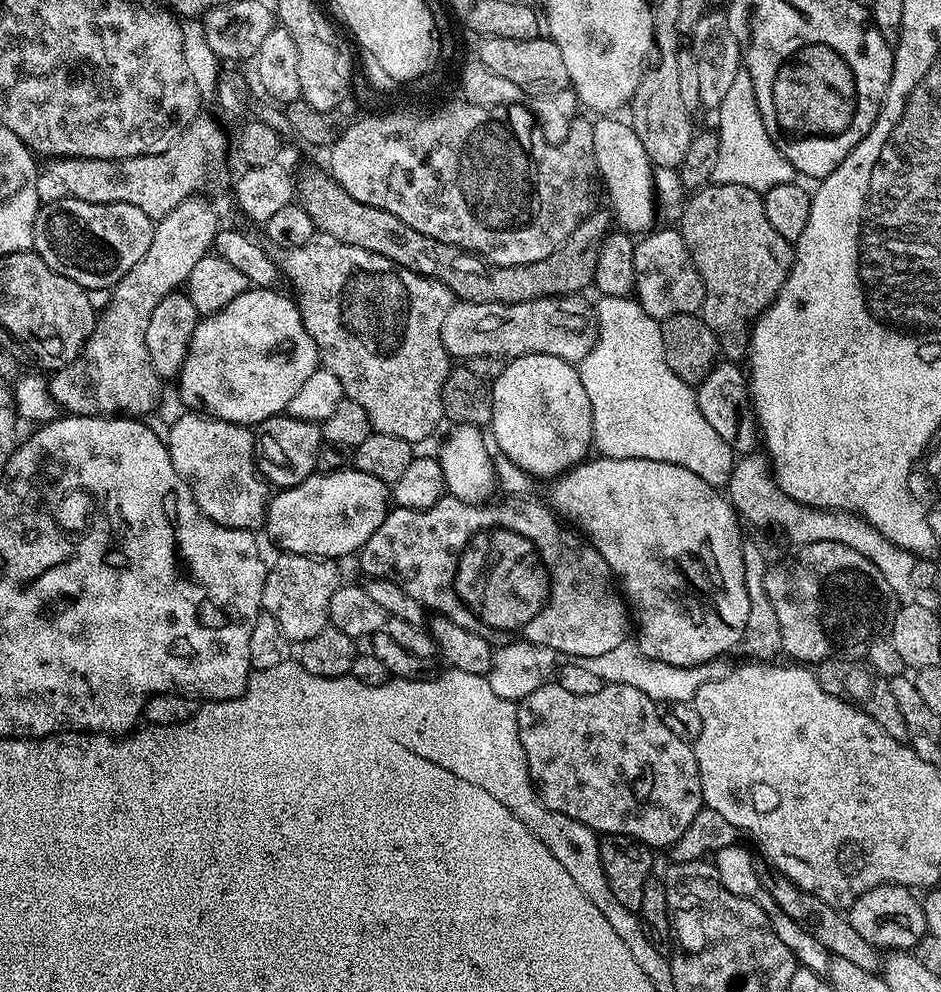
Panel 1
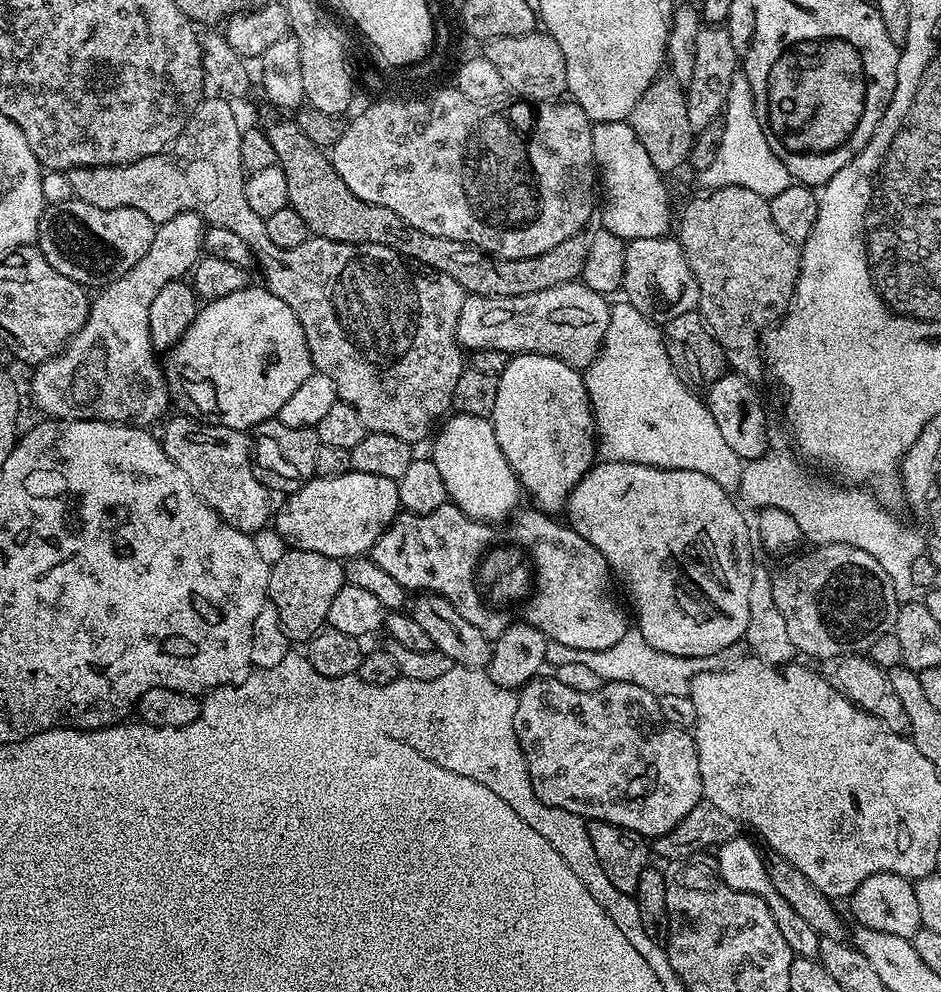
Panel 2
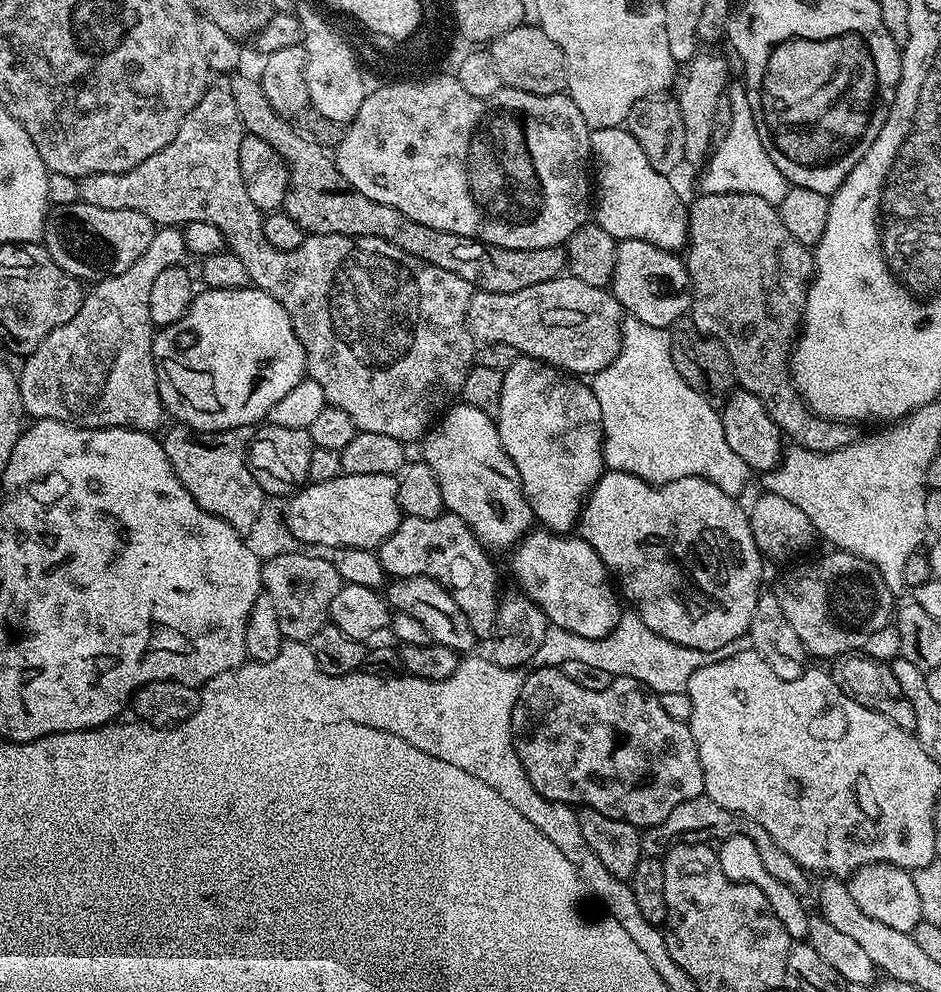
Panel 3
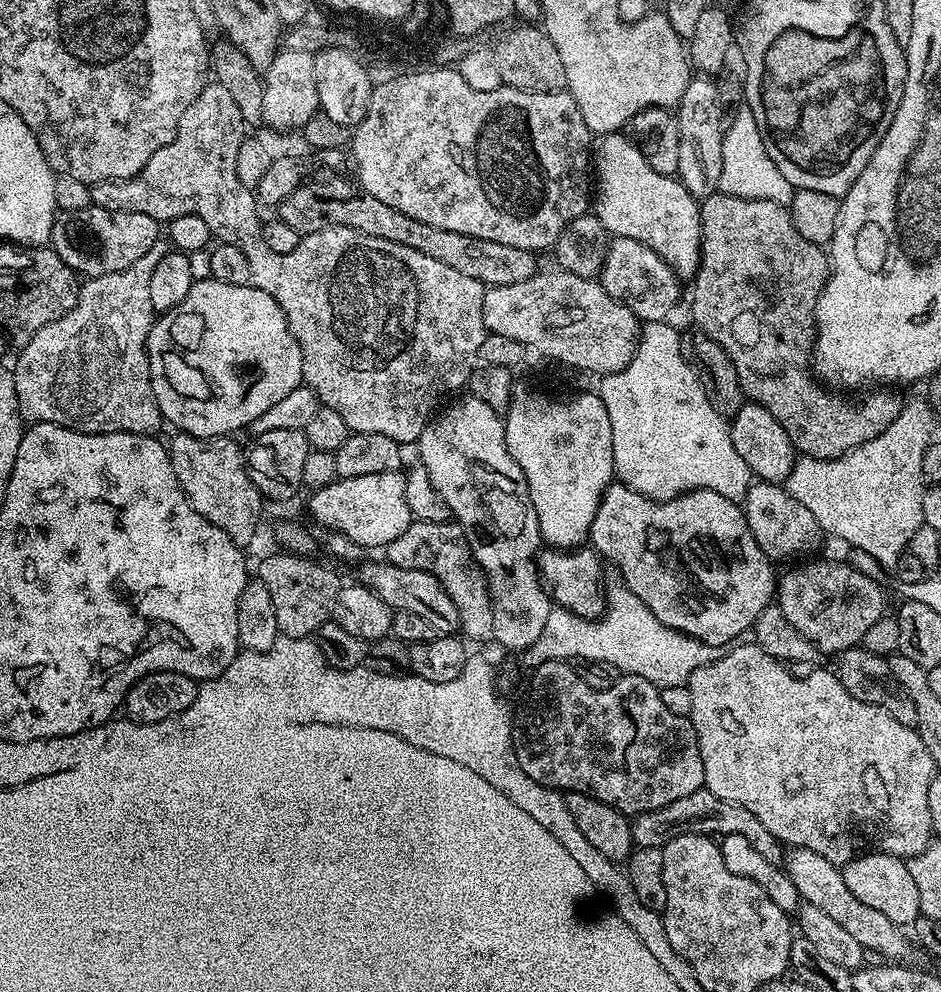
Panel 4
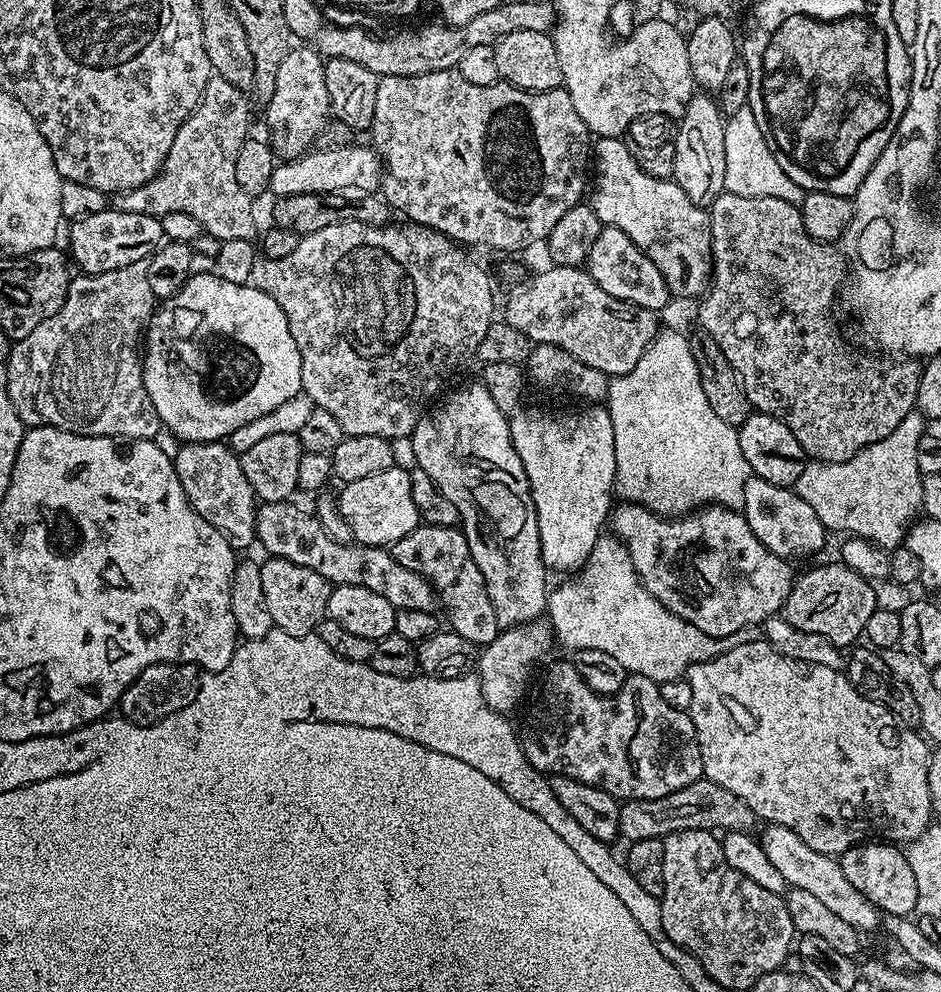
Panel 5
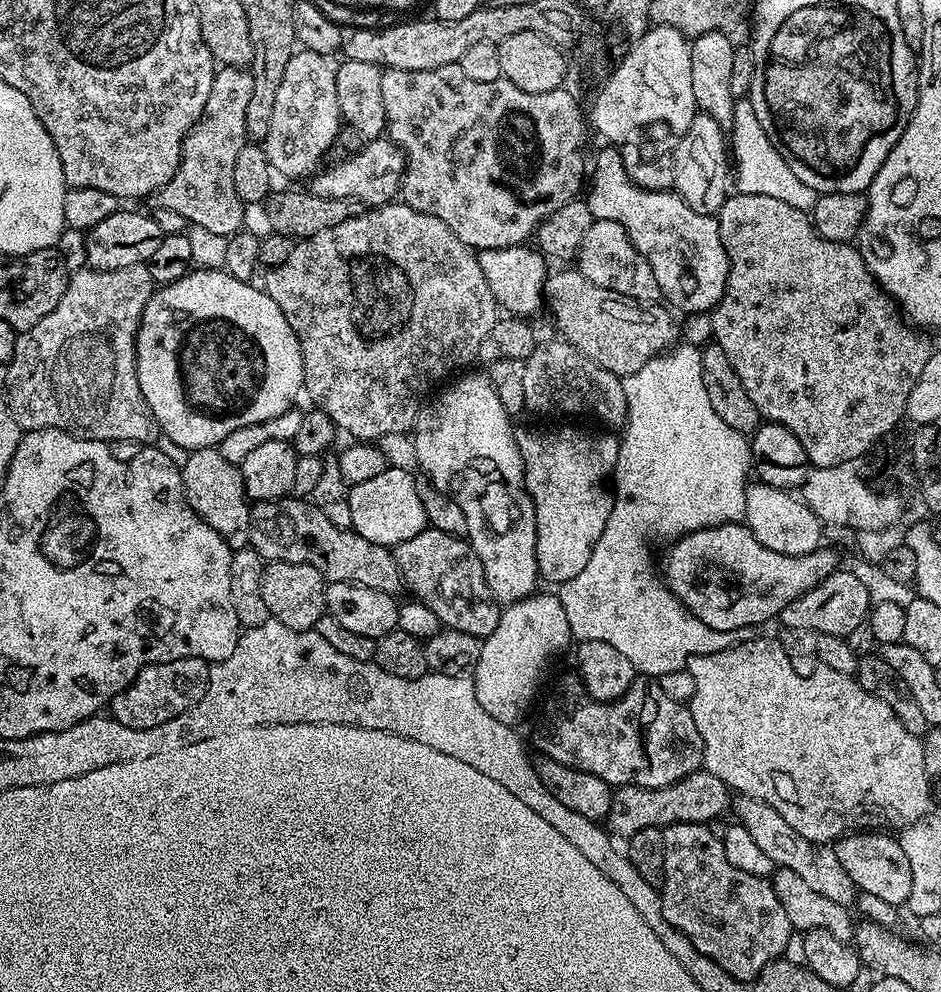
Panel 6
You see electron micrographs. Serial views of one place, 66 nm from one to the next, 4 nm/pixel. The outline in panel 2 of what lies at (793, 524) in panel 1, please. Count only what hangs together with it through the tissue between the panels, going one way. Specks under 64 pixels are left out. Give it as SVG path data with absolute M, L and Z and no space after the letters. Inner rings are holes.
M791 447L775 448L744 464L738 489L738 496L741 496L739 499L745 505L753 504L756 510L786 510L786 514L798 522L800 535L805 541L809 540L809 545L845 544L866 550L866 554L870 554L870 558L874 558L874 562L878 562L878 566L890 574L896 599L901 602L911 601L915 597L912 595L917 595L918 590L910 573L914 571L915 560L925 555L923 538L914 529L899 524L868 490L860 486L831 488L804 472L805 465L797 459Z

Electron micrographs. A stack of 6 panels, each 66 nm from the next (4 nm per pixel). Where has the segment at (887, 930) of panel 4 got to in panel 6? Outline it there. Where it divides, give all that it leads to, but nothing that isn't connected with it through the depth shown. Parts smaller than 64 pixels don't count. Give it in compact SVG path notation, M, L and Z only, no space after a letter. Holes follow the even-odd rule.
M737 795L734 812L735 808L735 819L743 828L750 830L754 842L758 842L758 847L771 858L776 868L794 870L794 874L801 876L812 889L818 890L818 894L823 894L834 902L845 906L855 905L857 886L850 874L842 870L842 862L838 862L835 847L810 843L806 838L802 838L802 834L798 834L798 830L794 830L794 826L790 826L790 822L786 822L786 818L782 818L782 814L778 814L778 810L774 810L774 806L756 800L753 796Z

